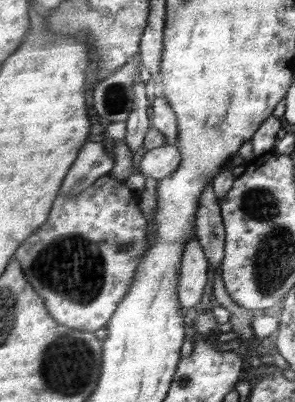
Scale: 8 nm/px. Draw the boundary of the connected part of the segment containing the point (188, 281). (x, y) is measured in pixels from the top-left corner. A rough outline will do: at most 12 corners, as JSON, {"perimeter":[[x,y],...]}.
{"perimeter":[[196,236],[180,262],[180,304],[192,308],[208,284],[208,260]]}

